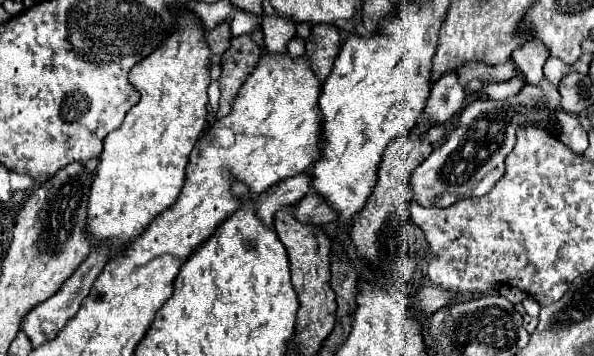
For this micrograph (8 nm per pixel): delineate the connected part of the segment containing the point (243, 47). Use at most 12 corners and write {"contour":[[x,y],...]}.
{"contour":[[251,36],[231,38],[221,56],[217,118],[259,64]]}

